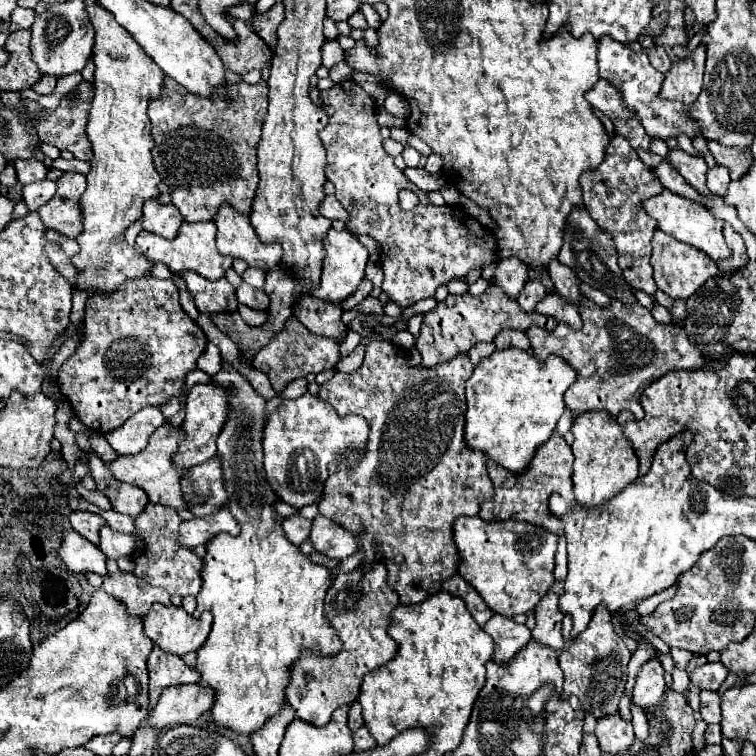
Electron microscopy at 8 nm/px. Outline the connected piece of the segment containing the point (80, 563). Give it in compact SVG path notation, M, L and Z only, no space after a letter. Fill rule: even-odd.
M68 531L64 535L62 547L58 549L58 555L66 563L68 571L72 573L98 573L98 575L108 575L106 571L106 555L88 539L82 539L76 531Z

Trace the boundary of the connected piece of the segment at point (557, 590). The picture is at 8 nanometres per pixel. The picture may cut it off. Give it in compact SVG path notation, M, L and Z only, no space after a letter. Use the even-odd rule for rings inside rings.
M554 581L544 599L536 605L536 627L532 629L532 639L544 647L552 647L556 651L564 649L564 641L560 635L562 629L562 613L558 609L558 599L562 595L562 583Z

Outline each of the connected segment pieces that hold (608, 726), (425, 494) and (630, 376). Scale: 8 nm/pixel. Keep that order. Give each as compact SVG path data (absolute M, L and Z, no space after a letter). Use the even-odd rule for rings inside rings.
M608 715L600 719L596 727L596 737L600 749L610 755L622 755L634 743L632 725L624 723L618 715Z
M372 341L366 347L364 365L346 375L336 371L330 381L320 385L318 397L328 401L338 415L362 415L370 423L370 439L364 459L353 465L348 459L329 466L329 477L318 503L318 511L334 523L354 533L358 551L364 553L362 569L370 571L378 555L388 565L388 579L400 595L402 605L412 605L428 597L426 589L438 593L442 583L458 573L460 555L454 543L454 521L460 515L478 515L484 501L494 497L492 481L486 471L488 457L472 451L464 443L464 383L474 367L468 355L458 355L434 367L410 367L404 351L388 341Z
M584 299L580 305L580 315L584 319L584 325L580 331L572 331L564 323L558 323L558 327L552 333L544 331L540 327L530 327L526 331L526 337L530 339L530 349L538 361L544 363L550 355L558 355L576 371L576 383L572 383L568 387L568 391L564 393L564 403L574 413L574 417L578 417L578 413L586 413L586 411L606 411L612 419L616 419L622 411L630 411L636 419L642 419L644 411L640 405L640 395L650 383L654 383L656 379L660 379L662 375L666 375L670 371L700 369L706 363L702 353L688 341L682 327L658 323L652 317L652 313L638 303L622 305L620 301L612 301L610 309L600 309L592 299ZM614 327L622 327L626 335L616 335L614 331L618 331L618 329L614 329Z

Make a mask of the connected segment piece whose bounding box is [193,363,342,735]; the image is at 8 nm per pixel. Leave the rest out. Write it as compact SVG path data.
M224 363L224 367L212 377L212 381L214 381L216 385L232 385L232 387L236 389L236 393L230 397L230 405L232 405L232 407L230 407L228 421L226 421L226 425L224 425L224 429L222 429L222 433L220 433L220 437L218 437L216 443L218 443L218 453L220 453L220 457L222 457L222 471L224 471L226 489L228 489L228 493L230 493L230 501L228 501L228 503L230 503L230 511L232 511L232 515L238 519L242 531L240 531L238 537L232 537L232 535L228 535L228 533L220 533L220 535L216 535L212 541L208 541L208 553L206 553L206 557L204 557L204 569L202 569L202 591L200 591L198 597L196 597L197 607L193 613L193 617L198 619L205 611L210 611L210 613L214 615L214 623L212 623L212 629L210 629L210 635L208 635L204 647L196 653L198 657L196 657L196 667L194 667L194 669L202 675L198 685L200 685L200 687L210 687L210 689L214 691L214 703L212 703L212 709L210 709L210 715L212 715L214 723L220 725L220 727L232 729L234 733L240 733L240 735L252 735L254 731L258 731L258 729L266 723L266 719L274 717L274 715L276 715L278 711L282 711L282 707L286 705L286 687L288 687L288 683L290 683L290 667L294 665L294 659L298 659L298 657L304 655L304 653L316 653L316 655L326 655L326 657L338 655L338 653L342 651L342 641L340 641L338 635L328 627L328 621L326 621L324 615L322 615L322 609L324 609L324 607L322 607L322 605L324 605L324 595L326 595L326 591L328 591L328 587L330 587L330 583L332 583L332 579L330 579L330 569L312 563L312 561L308 559L308 555L302 555L300 549L294 547L294 545L284 537L280 523L274 521L276 513L272 511L272 503L274 503L278 497L274 495L274 491L272 491L270 485L266 483L266 475L264 475L264 467L262 467L262 429L264 429L264 403L266 403L266 399L260 397L260 395L250 387L250 383L248 383L242 375L238 375L238 373L236 373L230 365L226 365L226 363Z

